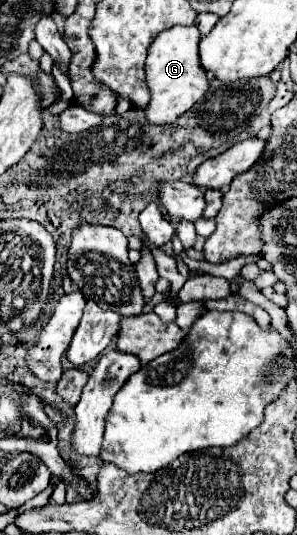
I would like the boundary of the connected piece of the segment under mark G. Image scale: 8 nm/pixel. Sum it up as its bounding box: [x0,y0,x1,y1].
[145,26,209,126]

